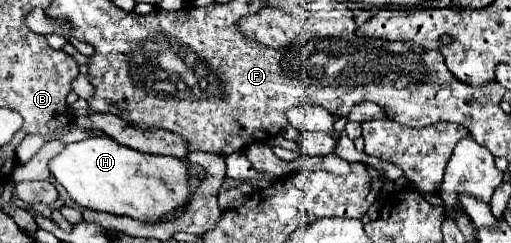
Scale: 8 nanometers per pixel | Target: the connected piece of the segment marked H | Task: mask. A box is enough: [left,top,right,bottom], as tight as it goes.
[49,135,191,223]

